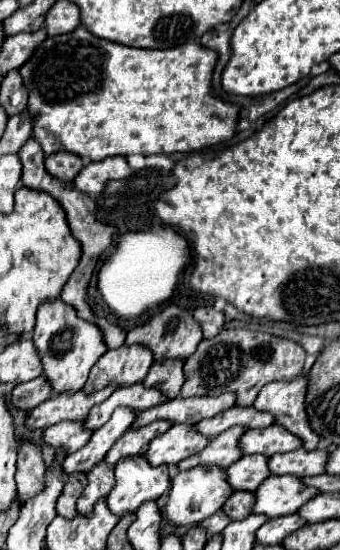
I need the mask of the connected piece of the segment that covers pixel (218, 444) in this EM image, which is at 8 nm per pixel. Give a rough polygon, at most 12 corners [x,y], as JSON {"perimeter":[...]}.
{"perimeter":[[245,426],[211,438],[177,468],[199,464],[229,468],[243,456],[239,440]]}

